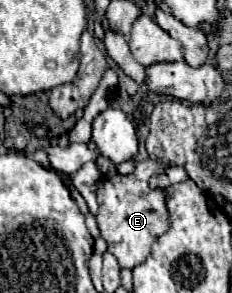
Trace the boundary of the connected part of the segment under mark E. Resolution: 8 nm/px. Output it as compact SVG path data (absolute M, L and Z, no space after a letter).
M147 159L147 161L139 161L135 171L127 177L123 175L103 177L97 183L97 203L99 203L99 211L95 215L97 227L101 231L101 237L107 241L107 251L113 253L119 265L125 269L133 269L135 265L141 265L147 259L155 237L165 233L169 227L169 213L165 205L167 193L165 189L149 187L149 177L165 169L167 167L163 163Z

